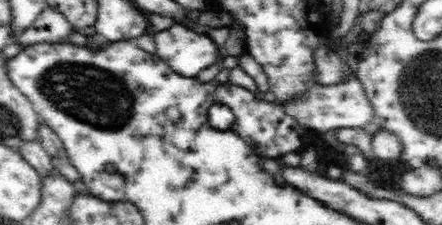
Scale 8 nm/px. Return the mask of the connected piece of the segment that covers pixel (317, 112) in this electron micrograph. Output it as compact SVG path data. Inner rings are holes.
M355 77L344 84L326 86L320 84L304 98L280 105L284 105L284 110L298 121L303 129L319 130L320 133L336 127L364 128L375 118L375 107L372 107L363 83Z

